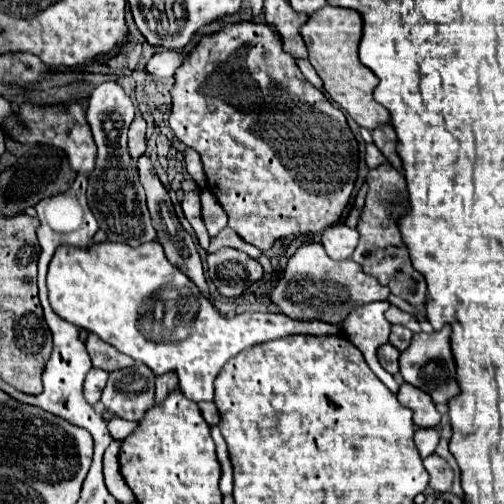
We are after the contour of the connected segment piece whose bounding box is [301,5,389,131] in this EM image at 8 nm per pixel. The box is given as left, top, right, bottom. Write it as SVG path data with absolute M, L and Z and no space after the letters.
M325 5L309 15L307 23L301 27L301 37L309 51L309 63L315 67L317 75L321 77L325 91L345 113L349 113L355 119L357 125L367 127L371 131L377 125L389 121L389 111L373 99L377 77L357 57L357 47L363 33L361 25L363 21L357 11Z

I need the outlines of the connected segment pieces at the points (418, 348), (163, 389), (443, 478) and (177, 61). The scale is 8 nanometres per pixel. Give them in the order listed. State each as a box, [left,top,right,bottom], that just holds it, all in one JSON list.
[[399,325,459,405],[155,371,177,403],[423,455,453,493],[147,51,187,77]]

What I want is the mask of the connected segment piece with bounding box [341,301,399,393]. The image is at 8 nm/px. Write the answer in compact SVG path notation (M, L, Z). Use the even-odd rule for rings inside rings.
M387 301L361 305L359 309L355 309L347 315L347 319L341 323L341 331L363 353L367 365L383 381L383 385L391 393L397 393L399 391L397 379L391 373L387 373L379 365L379 359L377 359L379 345L385 345L389 341L389 333L391 333L391 323L385 319L387 309L389 309Z

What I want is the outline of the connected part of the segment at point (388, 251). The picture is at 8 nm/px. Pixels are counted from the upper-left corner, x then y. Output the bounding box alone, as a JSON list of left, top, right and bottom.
[353,163,427,307]

